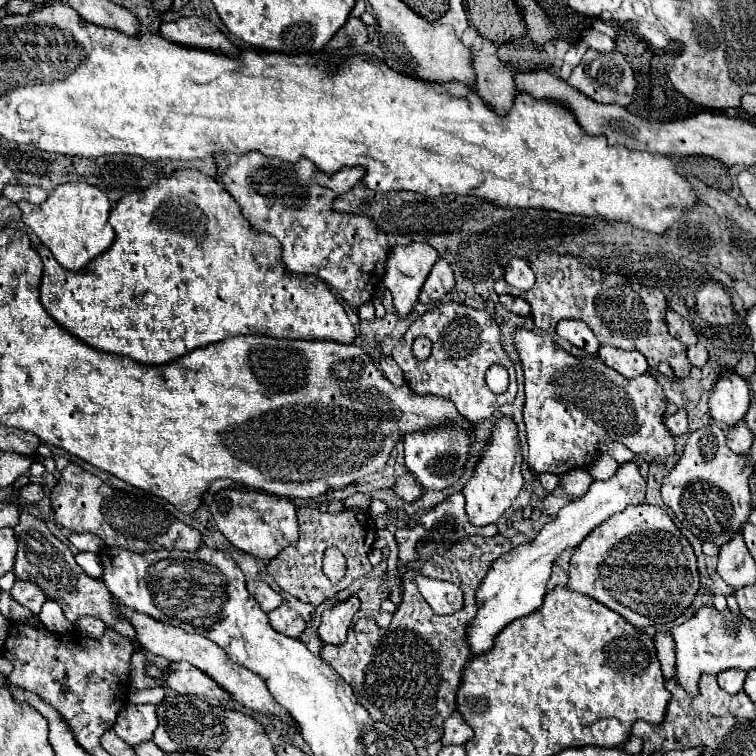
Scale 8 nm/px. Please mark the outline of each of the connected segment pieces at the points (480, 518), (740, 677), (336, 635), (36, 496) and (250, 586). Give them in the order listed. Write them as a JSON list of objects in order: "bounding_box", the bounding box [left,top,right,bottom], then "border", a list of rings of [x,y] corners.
[{"bounding_box":[465,417,523,525],"border":[[[503,417],[497,421],[493,429],[493,437],[489,445],[483,449],[483,457],[475,467],[475,475],[465,485],[465,497],[467,497],[467,517],[475,525],[489,525],[497,523],[499,517],[511,507],[517,493],[523,487],[521,477],[521,445],[517,437],[517,425],[513,419]]]},{"bounding_box":[717,669,747,693],"border":[[[727,669],[717,675],[721,689],[725,689],[727,693],[737,693],[739,689],[743,689],[745,677],[747,677],[747,671],[743,669]]]},{"bounding_box":[317,595,361,645],"border":[[[357,595],[349,597],[347,601],[341,601],[341,603],[327,607],[323,611],[321,625],[317,629],[317,637],[329,645],[341,645],[347,637],[351,619],[359,611],[359,607],[361,607],[361,601],[357,599]]]},{"bounding_box":[19,483,43,503],"border":[[[27,483],[27,485],[23,485],[23,487],[19,489],[19,493],[21,493],[21,497],[25,497],[27,501],[37,503],[37,501],[43,497],[43,487],[41,487],[39,483]]]},{"bounding_box":[247,581,281,613],"border":[[[249,581],[247,583],[247,591],[249,595],[259,603],[259,607],[269,613],[273,609],[277,609],[281,605],[281,595],[275,593],[267,583],[263,581]]]}]

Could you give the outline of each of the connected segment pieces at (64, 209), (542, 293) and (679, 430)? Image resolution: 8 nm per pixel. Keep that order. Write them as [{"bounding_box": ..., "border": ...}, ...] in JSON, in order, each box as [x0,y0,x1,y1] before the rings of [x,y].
[{"bounding_box":[19,183,115,271],"border":[[[89,183],[57,185],[45,203],[33,205],[21,201],[19,209],[23,211],[23,223],[33,229],[39,241],[47,245],[55,259],[69,271],[83,269],[91,259],[105,253],[115,239],[115,231],[107,221],[111,203],[103,191]]]},{"bounding_box":[503,253,691,379],"border":[[[541,253],[531,263],[531,269],[537,277],[533,289],[521,291],[503,285],[503,293],[523,297],[531,305],[531,317],[541,331],[553,335],[555,325],[561,319],[579,319],[591,327],[601,345],[611,345],[627,351],[635,349],[647,357],[653,369],[657,369],[659,363],[667,363],[673,369],[675,377],[679,379],[689,377],[691,363],[687,359],[687,347],[681,341],[673,339],[667,331],[665,325],[667,299],[659,289],[631,283],[627,277],[615,273],[607,275],[601,271],[593,271],[577,263],[575,257],[565,255]]]},{"bounding_box":[665,407,687,435],"border":[[[683,407],[677,409],[675,415],[671,415],[671,417],[665,419],[665,425],[671,429],[673,435],[683,435],[683,433],[687,433],[687,411],[685,411]]]}]

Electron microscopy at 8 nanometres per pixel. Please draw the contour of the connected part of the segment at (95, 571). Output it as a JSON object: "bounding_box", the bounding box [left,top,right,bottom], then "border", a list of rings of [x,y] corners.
{"bounding_box":[77,553,101,577],"border":[[[79,553],[77,563],[91,575],[91,577],[101,577],[101,563],[99,563],[99,553]]]}

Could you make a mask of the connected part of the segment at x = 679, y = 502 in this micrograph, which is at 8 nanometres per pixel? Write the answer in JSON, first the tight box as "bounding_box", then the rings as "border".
{"bounding_box":[661,423,755,545],"border":[[[711,423],[691,433],[685,451],[673,471],[663,479],[661,497],[677,519],[701,541],[725,545],[741,529],[751,513],[749,475],[755,461],[749,455],[735,455],[725,445],[725,431]]]}

